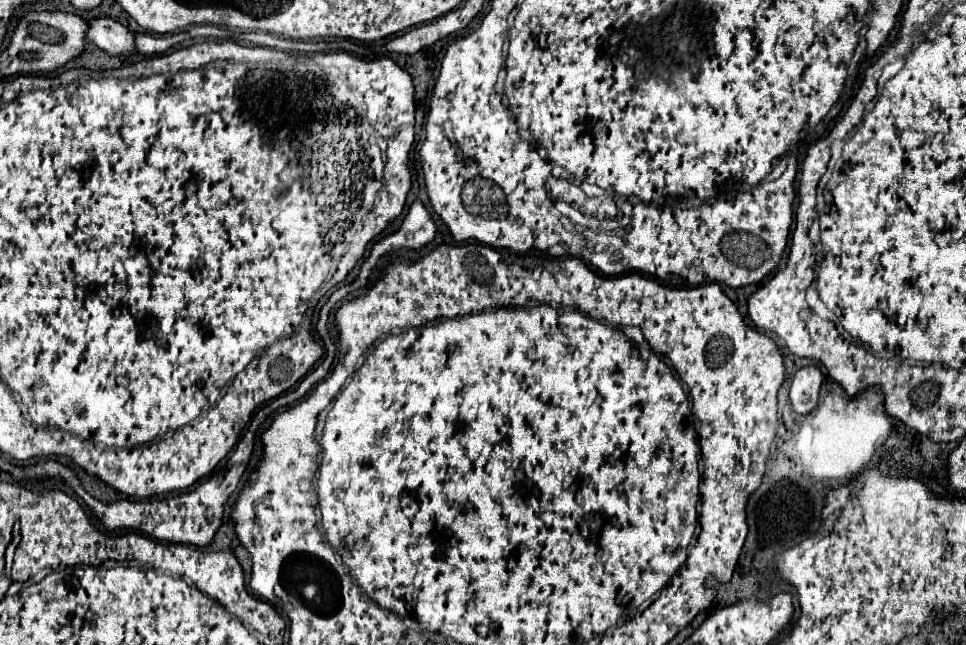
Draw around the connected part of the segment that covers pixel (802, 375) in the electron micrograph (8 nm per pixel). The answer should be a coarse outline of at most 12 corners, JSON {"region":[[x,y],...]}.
{"region":[[816,366],[796,372],[790,404],[796,414],[818,406],[822,374]]}

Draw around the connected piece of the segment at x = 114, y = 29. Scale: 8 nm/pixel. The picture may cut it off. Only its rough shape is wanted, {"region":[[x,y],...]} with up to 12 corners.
{"region":[[110,18],[86,36],[112,56],[136,52],[136,34]]}

